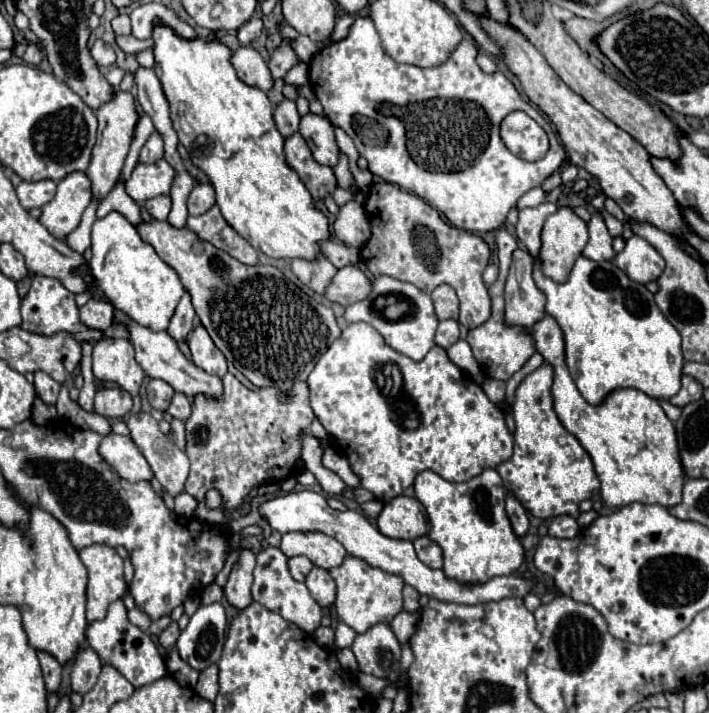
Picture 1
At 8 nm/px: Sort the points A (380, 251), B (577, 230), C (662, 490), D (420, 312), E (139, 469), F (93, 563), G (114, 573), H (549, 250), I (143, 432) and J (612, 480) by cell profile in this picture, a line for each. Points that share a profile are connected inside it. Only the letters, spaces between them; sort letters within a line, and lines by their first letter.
A
B H
C J
D
E
F G
I

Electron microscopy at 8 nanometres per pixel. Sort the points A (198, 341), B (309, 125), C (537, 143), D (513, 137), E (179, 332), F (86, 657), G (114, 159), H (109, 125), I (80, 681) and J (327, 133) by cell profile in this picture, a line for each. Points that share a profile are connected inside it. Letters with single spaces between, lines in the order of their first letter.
A
B J
C D
E
F I
G H

